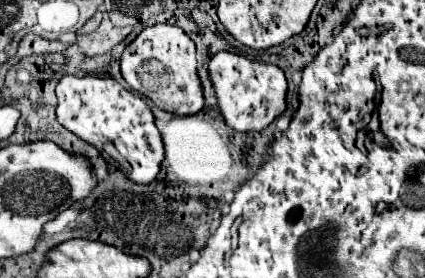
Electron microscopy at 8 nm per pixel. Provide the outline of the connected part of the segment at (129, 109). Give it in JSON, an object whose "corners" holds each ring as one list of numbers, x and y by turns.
{"corners":[[63,76,57,84,57,120,69,132,93,144,109,162,113,162,127,178,137,184,149,184,159,174,159,166,163,162,163,140,155,126,155,116,146,101,137,93,123,88,113,78,97,78,97,76]]}

